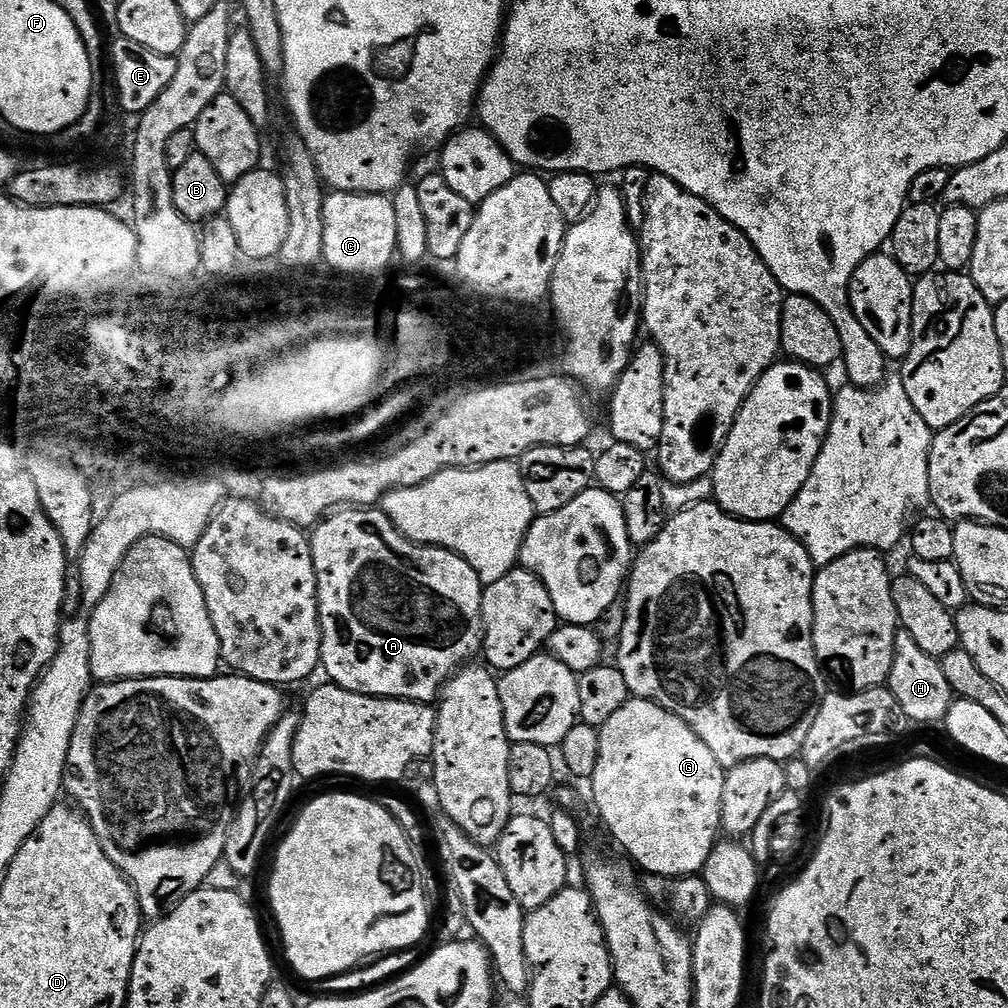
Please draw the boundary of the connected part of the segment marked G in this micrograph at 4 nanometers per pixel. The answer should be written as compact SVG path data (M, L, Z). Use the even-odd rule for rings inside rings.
M629 698L622 710L617 710L599 730L598 766L594 766L590 781L592 800L609 834L628 851L627 859L653 876L679 878L703 873L706 858L710 858L710 850L722 832L720 815L726 770L718 758L710 754L706 742L680 716L670 714L670 710L652 700Z

